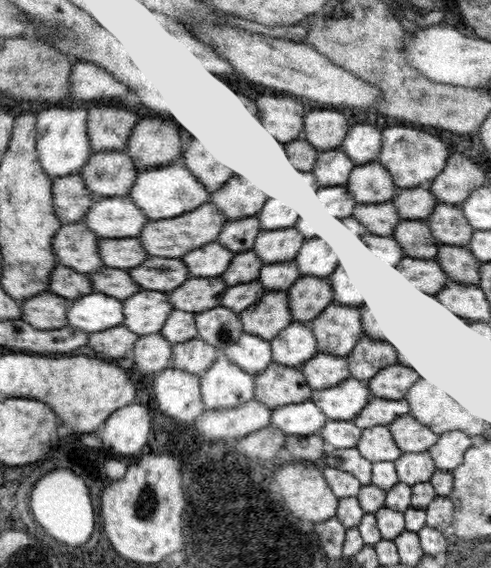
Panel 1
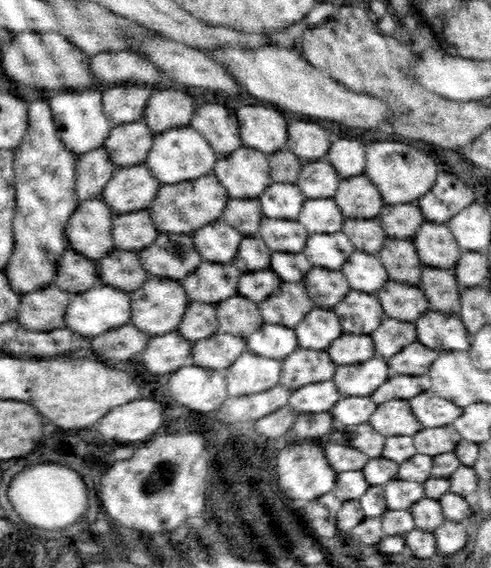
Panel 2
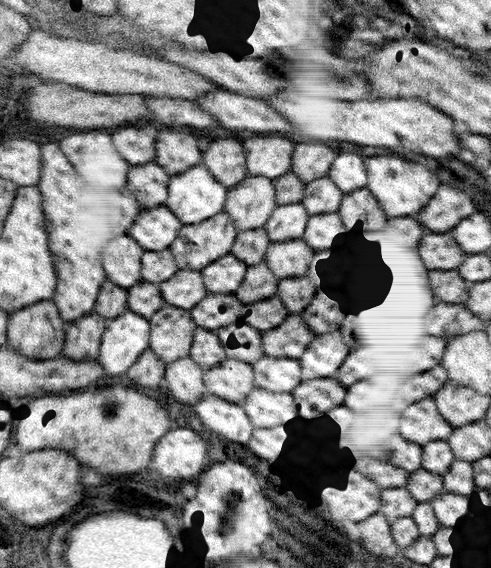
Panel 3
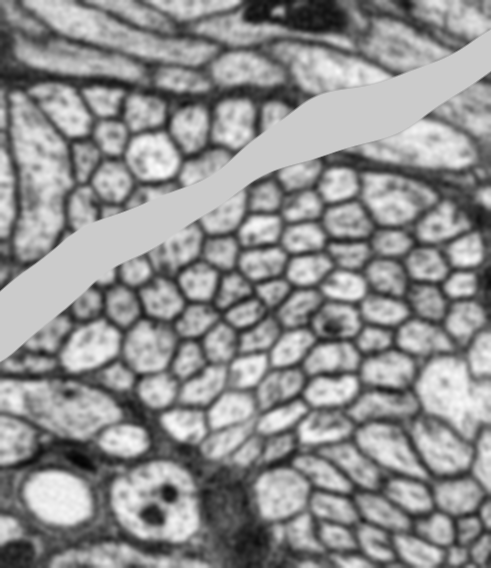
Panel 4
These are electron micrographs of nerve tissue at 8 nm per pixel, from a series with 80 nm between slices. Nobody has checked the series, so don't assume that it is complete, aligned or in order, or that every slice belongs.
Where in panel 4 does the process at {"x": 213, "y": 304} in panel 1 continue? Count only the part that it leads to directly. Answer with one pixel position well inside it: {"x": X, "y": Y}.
{"x": 197, "y": 320}

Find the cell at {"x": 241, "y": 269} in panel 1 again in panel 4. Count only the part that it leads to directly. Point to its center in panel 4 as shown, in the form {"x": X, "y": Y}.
{"x": 235, "y": 288}

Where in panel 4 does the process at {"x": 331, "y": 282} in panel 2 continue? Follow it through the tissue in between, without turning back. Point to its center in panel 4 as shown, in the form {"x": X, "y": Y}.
{"x": 297, "y": 310}

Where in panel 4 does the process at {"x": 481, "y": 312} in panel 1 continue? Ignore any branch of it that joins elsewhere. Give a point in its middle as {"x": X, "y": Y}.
{"x": 415, "y": 336}

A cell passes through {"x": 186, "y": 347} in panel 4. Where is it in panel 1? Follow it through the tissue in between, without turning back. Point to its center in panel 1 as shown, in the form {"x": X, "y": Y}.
{"x": 182, "y": 328}

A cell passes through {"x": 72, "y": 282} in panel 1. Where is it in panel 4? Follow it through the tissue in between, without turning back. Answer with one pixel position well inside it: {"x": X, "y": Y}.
{"x": 88, "y": 303}

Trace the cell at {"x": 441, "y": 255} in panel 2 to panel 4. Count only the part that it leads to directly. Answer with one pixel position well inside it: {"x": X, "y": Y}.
{"x": 427, "y": 265}

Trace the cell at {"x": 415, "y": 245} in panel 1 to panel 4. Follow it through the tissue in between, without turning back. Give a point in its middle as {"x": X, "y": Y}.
{"x": 386, "y": 277}

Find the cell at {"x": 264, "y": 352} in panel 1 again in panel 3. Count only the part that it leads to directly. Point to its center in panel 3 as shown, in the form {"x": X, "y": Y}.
{"x": 279, "y": 375}

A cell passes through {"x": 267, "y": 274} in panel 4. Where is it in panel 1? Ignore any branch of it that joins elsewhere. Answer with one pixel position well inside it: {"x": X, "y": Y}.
{"x": 274, "y": 246}

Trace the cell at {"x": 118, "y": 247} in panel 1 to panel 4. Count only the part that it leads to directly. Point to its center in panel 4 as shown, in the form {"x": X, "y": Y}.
{"x": 135, "y": 268}

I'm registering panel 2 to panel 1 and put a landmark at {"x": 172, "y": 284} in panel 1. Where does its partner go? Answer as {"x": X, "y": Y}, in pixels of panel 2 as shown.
{"x": 190, "y": 267}

